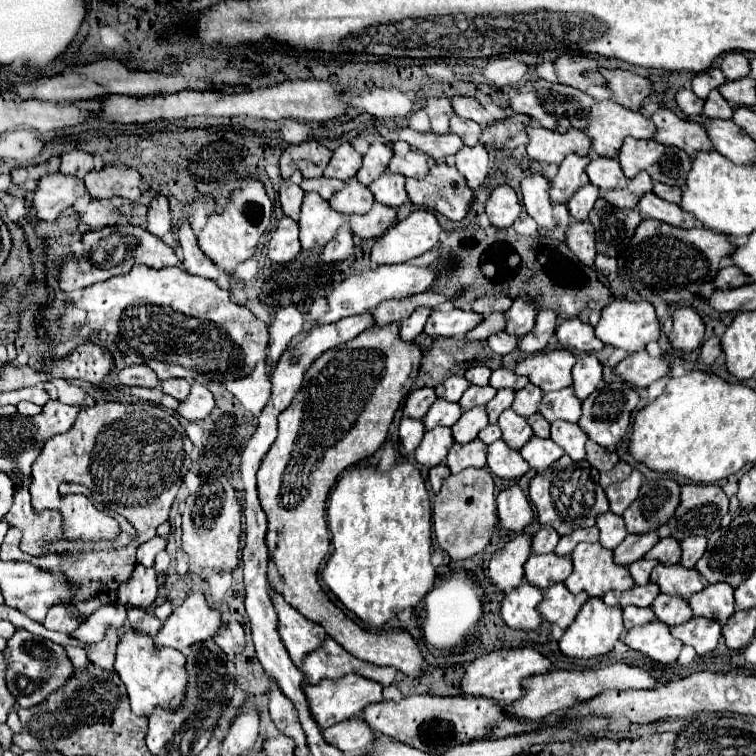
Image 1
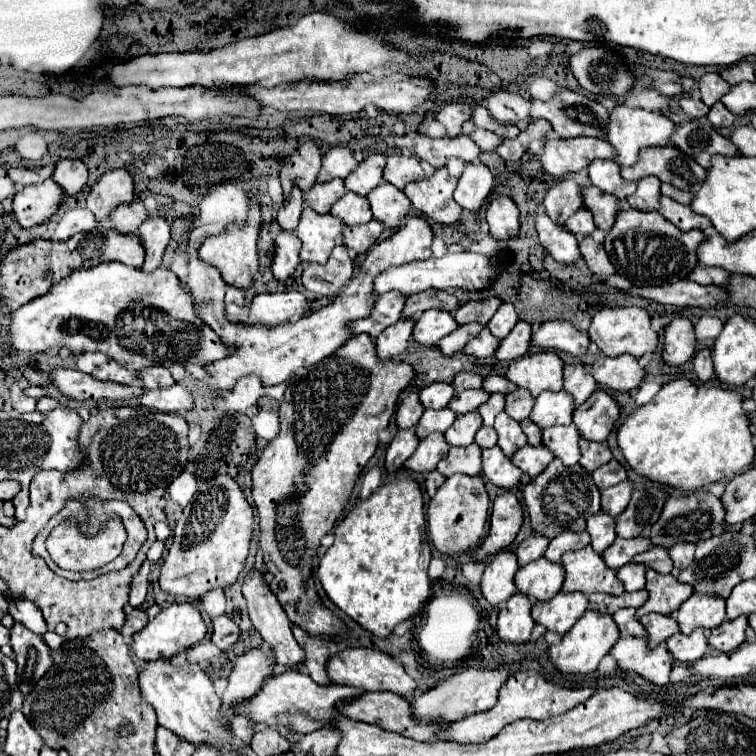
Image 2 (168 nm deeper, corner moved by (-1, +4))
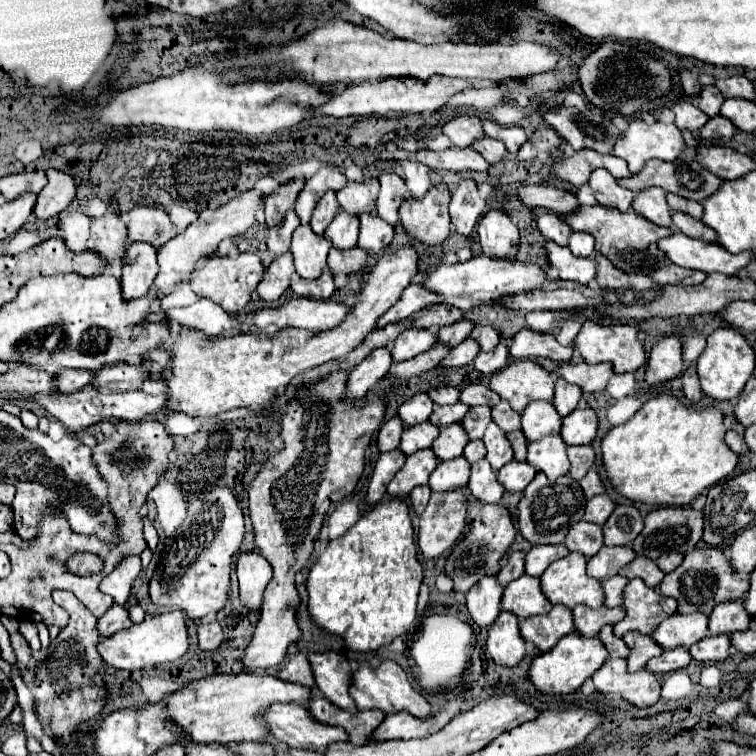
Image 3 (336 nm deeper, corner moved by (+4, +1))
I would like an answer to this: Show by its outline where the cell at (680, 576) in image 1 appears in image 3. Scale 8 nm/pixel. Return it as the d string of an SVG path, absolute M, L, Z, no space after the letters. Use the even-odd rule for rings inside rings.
M634 578L624 588L622 608L626 610L626 616L614 624L614 636L618 638L626 632L652 634L662 620L676 612L676 600L662 596L656 588L646 588L642 580Z

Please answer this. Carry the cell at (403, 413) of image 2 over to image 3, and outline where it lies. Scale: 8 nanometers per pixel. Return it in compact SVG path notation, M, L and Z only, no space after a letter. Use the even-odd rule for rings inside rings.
M398 416L390 418L378 432L378 450L380 452L396 450L398 444L400 444L402 432L404 432L404 428L402 428L402 422L398 420Z

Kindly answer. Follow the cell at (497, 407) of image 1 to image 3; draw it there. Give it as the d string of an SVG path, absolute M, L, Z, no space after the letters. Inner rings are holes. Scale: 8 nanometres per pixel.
M474 406L466 412L466 416L462 420L462 428L466 430L470 440L478 440L484 436L484 430L490 422L492 422L490 408L488 406Z

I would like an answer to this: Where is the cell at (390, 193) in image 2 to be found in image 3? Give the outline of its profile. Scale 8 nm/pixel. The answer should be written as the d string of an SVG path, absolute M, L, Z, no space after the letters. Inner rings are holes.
M360 216L360 236L358 236L358 248L366 250L368 254L378 254L382 248L386 248L392 242L394 228L386 224L380 216Z

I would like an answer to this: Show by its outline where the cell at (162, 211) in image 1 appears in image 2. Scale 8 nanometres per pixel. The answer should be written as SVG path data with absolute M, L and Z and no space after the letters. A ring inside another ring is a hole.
M151 217L139 227L137 235L143 237L143 247L147 249L147 257L145 257L145 263L141 269L151 271L161 265L163 251L171 239L169 231L171 231L171 227L169 227L167 219L163 219L163 217Z

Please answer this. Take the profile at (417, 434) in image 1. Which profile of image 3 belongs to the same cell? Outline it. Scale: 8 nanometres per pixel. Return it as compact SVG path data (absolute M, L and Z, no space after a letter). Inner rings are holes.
M398 450L380 454L380 458L376 462L376 468L372 472L372 478L370 478L368 492L366 492L366 504L374 506L374 504L378 504L384 498L386 486L390 484L390 480L394 478L394 474L404 466L404 460L406 458Z

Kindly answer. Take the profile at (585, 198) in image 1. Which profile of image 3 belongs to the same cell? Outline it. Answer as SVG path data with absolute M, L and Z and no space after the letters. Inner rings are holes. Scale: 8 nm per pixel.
M572 232L568 248L572 250L574 256L588 258L594 254L594 238L590 234L584 234L584 232Z

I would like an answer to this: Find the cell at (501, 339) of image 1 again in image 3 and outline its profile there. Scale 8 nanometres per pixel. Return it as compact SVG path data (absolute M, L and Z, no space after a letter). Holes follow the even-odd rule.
M464 340L462 344L458 344L456 348L450 350L450 354L440 360L438 366L446 366L446 368L460 368L460 366L466 366L470 364L476 356L478 356L480 348L472 342L472 340Z

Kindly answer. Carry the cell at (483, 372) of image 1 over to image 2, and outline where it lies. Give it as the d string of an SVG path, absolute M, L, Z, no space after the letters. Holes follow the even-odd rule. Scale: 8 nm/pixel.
M461 371L461 373L455 377L453 385L455 385L457 389L479 389L479 387L483 385L483 377L477 375L477 373Z

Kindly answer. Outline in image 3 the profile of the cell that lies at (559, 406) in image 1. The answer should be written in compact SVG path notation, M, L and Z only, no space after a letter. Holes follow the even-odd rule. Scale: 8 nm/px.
M534 400L522 414L522 432L528 442L540 440L548 434L560 434L562 418L554 412L554 406L546 400Z

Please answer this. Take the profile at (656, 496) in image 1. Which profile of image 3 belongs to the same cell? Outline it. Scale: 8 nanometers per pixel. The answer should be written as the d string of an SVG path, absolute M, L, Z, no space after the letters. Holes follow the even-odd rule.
M632 504L616 506L612 516L602 526L604 546L630 546L630 542L642 532L642 528L642 516Z

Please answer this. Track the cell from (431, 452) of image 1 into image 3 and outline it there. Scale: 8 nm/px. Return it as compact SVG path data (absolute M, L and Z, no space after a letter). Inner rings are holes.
M426 448L422 452L414 452L412 456L406 458L404 466L398 470L394 480L388 484L388 490L386 490L388 496L404 498L412 492L412 488L428 484L428 476L436 468L436 464L438 464L438 458L434 456L434 452L430 448Z

